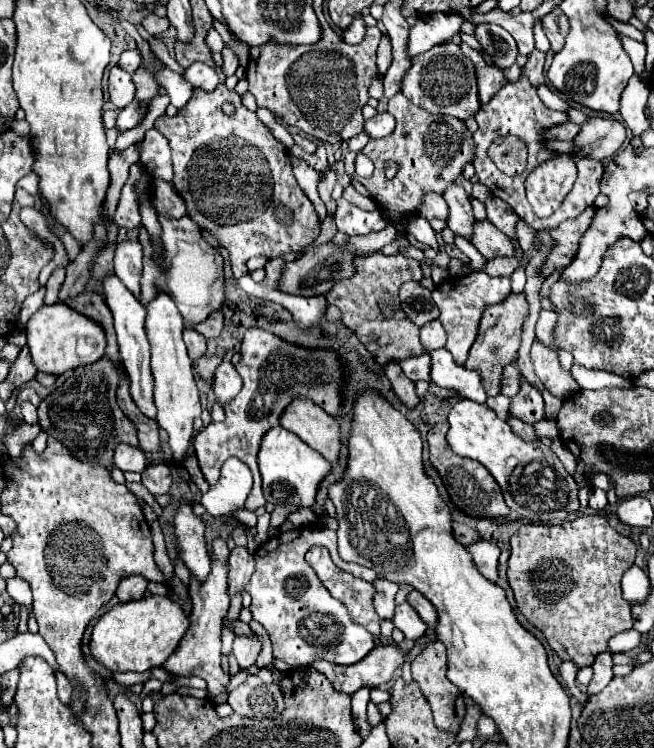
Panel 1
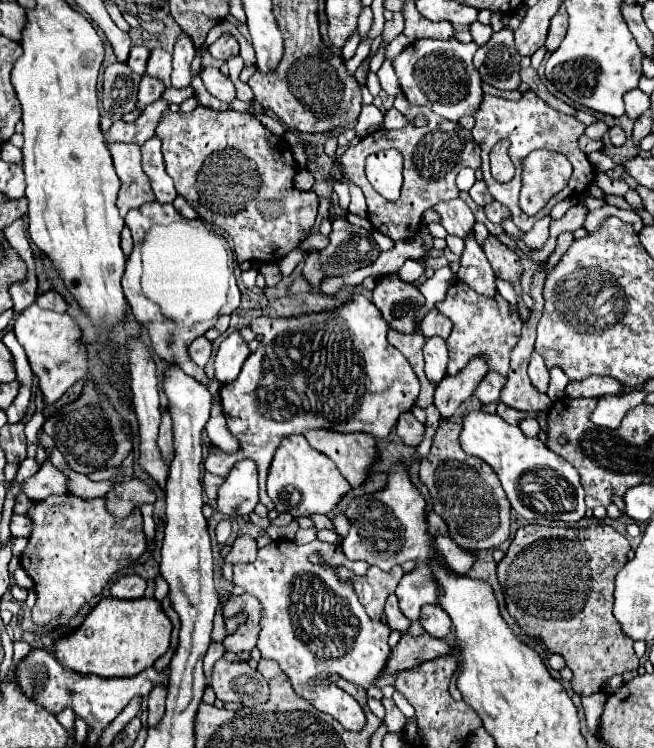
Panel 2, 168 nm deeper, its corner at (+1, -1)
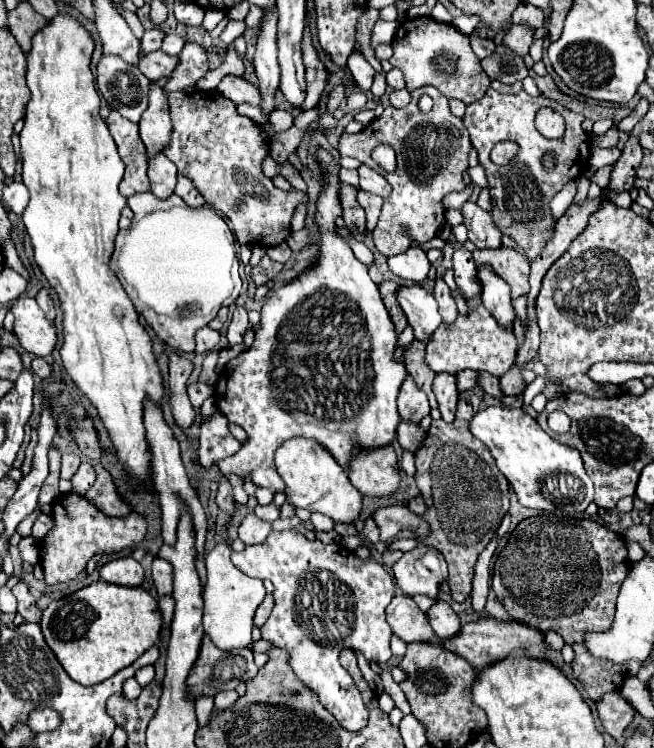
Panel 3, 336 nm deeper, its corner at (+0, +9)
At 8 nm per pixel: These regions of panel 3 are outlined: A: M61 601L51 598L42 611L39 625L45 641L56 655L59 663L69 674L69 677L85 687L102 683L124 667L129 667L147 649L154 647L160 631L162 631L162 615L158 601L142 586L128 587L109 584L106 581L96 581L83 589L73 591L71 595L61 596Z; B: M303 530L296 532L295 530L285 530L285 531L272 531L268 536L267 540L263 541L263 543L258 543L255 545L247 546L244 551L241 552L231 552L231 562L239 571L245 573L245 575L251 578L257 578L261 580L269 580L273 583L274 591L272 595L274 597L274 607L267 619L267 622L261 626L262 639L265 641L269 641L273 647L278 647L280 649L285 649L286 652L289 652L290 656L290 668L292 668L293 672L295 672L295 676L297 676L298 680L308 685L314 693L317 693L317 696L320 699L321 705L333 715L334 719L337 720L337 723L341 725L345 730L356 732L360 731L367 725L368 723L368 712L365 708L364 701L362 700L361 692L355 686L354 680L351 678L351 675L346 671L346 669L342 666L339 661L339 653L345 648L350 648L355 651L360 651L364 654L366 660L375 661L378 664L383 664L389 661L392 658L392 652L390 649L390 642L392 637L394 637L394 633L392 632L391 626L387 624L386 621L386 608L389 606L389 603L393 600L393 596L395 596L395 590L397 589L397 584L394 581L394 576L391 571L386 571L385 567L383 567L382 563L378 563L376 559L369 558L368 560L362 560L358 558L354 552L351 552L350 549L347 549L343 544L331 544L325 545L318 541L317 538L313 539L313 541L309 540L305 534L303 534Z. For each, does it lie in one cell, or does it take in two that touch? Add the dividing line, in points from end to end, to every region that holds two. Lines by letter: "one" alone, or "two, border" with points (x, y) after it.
A: one
B: one

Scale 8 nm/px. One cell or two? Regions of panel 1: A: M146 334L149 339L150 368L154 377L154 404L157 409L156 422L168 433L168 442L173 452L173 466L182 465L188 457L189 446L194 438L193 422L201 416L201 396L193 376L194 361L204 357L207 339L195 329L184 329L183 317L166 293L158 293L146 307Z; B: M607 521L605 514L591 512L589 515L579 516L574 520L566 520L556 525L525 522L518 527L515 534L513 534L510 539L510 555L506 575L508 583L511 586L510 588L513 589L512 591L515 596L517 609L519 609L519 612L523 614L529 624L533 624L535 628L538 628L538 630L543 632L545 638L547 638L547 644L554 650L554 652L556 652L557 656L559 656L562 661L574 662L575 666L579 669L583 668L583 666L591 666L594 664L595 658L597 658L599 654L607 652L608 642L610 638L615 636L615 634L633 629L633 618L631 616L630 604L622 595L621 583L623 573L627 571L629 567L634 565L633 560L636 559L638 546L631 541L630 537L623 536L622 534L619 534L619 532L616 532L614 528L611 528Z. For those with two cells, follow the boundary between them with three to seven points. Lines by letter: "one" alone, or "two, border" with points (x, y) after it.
A: two, border (183, 328), (181, 333), (182, 340), (187, 354), (194, 360)
B: one

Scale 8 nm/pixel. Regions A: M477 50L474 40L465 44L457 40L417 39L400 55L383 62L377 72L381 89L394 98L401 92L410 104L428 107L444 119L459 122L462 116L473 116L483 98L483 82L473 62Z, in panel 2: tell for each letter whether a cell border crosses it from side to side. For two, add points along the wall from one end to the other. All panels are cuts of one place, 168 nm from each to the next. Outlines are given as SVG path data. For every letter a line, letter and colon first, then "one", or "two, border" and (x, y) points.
A: two, border (391, 60), (390, 64), (397, 77), (401, 91)

